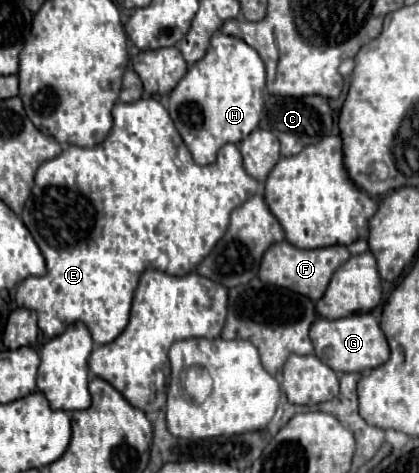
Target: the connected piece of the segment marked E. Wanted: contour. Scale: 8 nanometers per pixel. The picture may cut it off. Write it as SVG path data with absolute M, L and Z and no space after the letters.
M140 99L136 103L116 103L114 109L112 109L112 117L114 117L114 125L112 125L108 137L104 139L104 143L100 143L100 145L96 145L92 149L82 149L82 147L76 147L76 145L70 145L58 157L54 157L54 159L42 163L38 167L36 179L34 179L34 189L32 189L28 201L26 201L24 211L22 211L22 221L28 227L28 231L32 233L34 241L38 243L38 247L40 247L44 259L46 259L48 273L42 275L42 277L28 277L28 279L24 279L18 285L18 289L16 289L16 303L18 303L18 307L32 309L32 311L38 313L38 327L42 329L42 333L46 337L56 337L56 335L60 335L66 329L68 323L82 321L88 327L88 331L92 333L92 339L98 345L114 341L122 333L126 323L128 323L132 295L134 295L134 289L138 285L140 275L146 269L150 269L150 267L152 269L160 269L160 271L164 271L168 275L186 275L186 273L194 271L198 267L198 263L214 249L214 245L226 233L228 223L230 223L230 213L258 191L258 181L252 179L244 171L244 167L242 167L242 155L240 155L238 147L232 145L232 143L224 145L218 151L218 159L216 159L214 165L206 165L206 167L196 165L192 155L190 155L190 151L186 149L180 133L176 131L168 111L156 99Z

